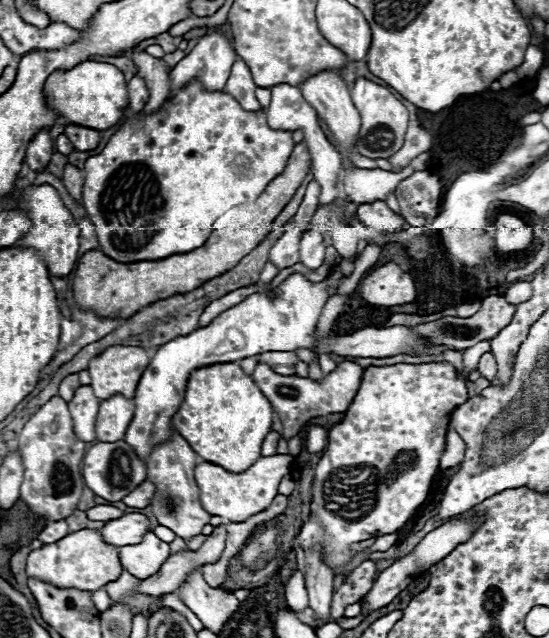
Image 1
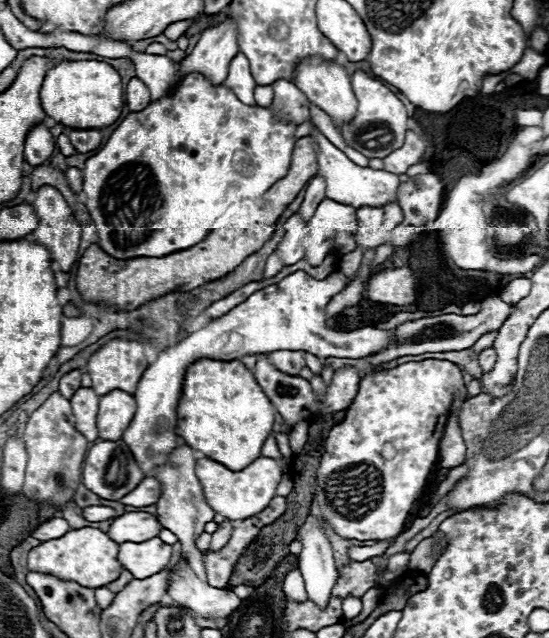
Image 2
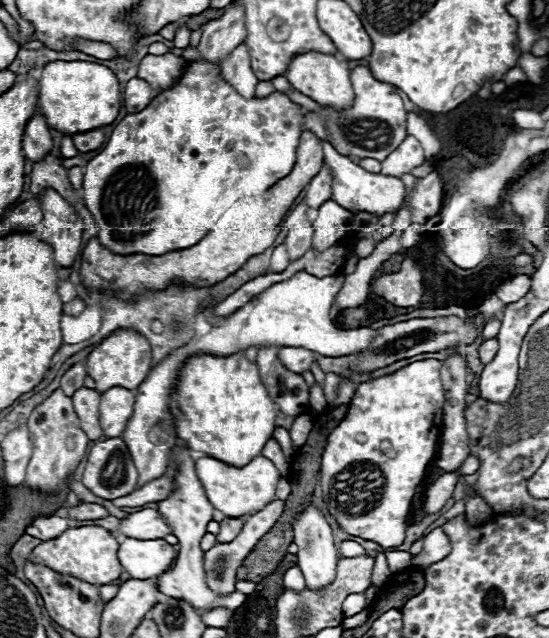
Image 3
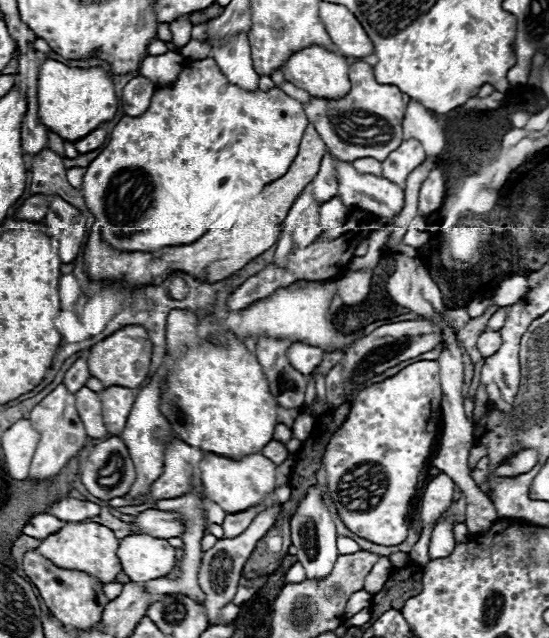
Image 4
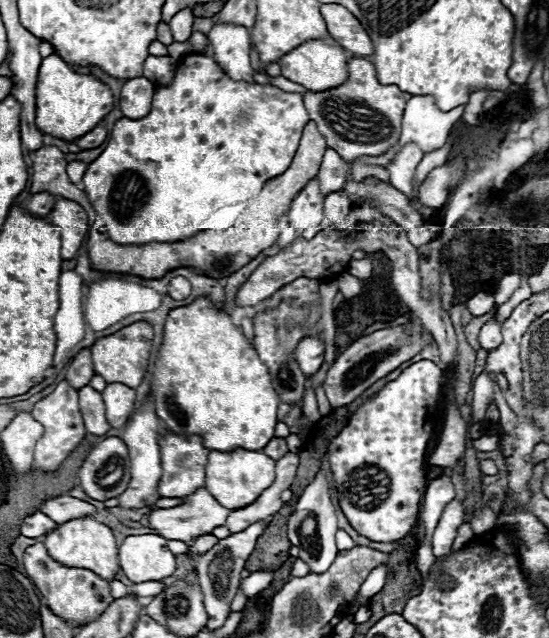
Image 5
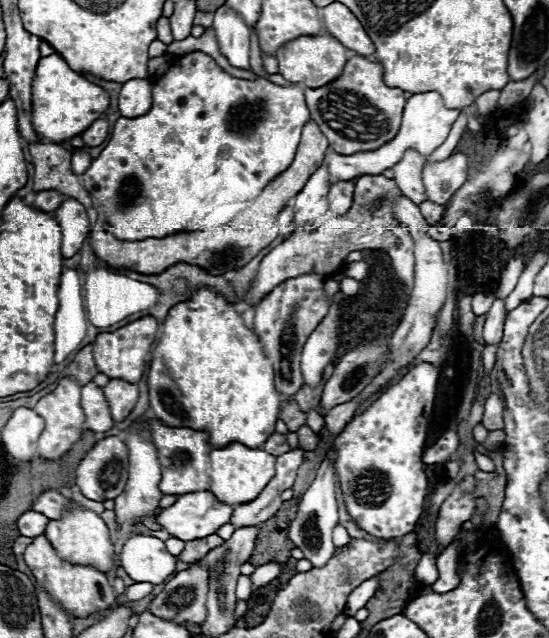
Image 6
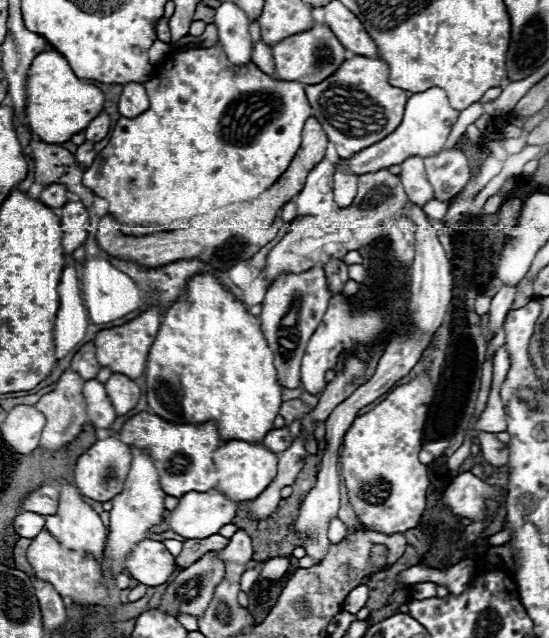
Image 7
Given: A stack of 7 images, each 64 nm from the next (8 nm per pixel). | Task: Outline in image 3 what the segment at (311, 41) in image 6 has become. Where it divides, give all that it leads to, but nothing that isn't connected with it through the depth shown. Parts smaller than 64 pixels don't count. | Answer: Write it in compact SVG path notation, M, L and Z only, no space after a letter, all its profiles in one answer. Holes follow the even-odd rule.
M304 52L292 58L286 70L288 82L302 94L310 96L318 104L326 104L332 108L348 108L354 100L354 92L350 86L350 76L348 76L348 62L346 60L336 60L332 54L322 54L322 52Z

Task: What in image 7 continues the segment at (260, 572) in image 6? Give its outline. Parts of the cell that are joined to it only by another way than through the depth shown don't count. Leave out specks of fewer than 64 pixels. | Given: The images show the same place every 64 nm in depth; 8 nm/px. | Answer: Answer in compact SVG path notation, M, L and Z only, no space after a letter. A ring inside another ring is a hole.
M276 556L276 558L270 558L270 560L264 564L264 570L262 570L260 578L276 580L276 578L284 576L284 572L288 570L288 566L290 566L290 556Z

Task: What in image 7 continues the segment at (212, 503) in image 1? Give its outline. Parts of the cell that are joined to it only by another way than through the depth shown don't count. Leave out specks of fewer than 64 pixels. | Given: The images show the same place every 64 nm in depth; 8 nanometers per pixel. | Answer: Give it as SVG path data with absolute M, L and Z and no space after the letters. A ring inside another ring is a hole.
M228 440L214 452L216 472L218 472L218 490L226 492L232 500L254 500L260 496L278 472L278 454L268 450L264 444L244 442L244 440Z

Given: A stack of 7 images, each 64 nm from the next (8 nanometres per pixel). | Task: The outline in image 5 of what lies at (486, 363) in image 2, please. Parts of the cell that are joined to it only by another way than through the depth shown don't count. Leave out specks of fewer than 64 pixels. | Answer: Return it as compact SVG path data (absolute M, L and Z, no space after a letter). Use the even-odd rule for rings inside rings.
M492 316L484 326L482 326L482 330L480 330L480 346L484 348L484 350L494 350L494 348L498 348L498 344L502 342L502 332L500 332L500 328L502 328L502 324L496 320L496 316Z

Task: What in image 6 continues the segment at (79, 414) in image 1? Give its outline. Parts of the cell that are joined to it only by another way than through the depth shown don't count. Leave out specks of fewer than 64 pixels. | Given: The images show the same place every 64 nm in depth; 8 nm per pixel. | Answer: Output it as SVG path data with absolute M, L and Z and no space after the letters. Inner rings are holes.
M88 382L82 386L82 408L86 414L86 428L94 432L106 432L112 428L114 420L110 416L108 402L104 398L104 392L94 382Z

